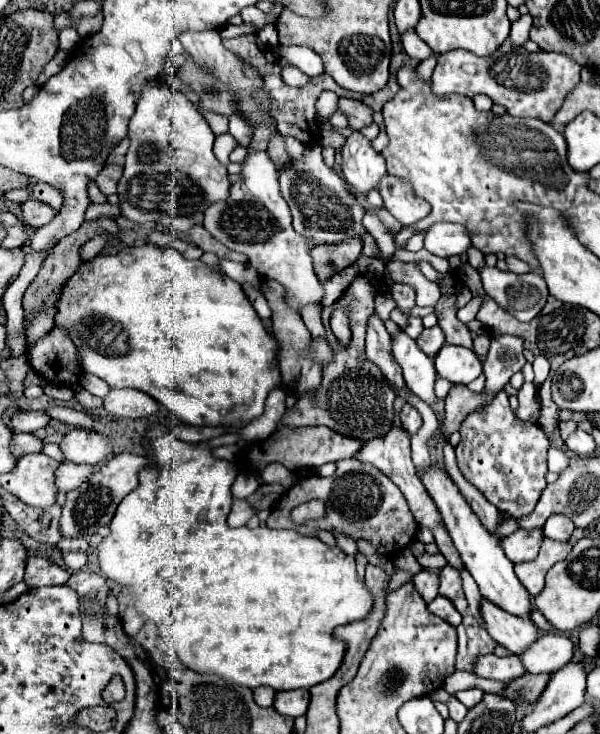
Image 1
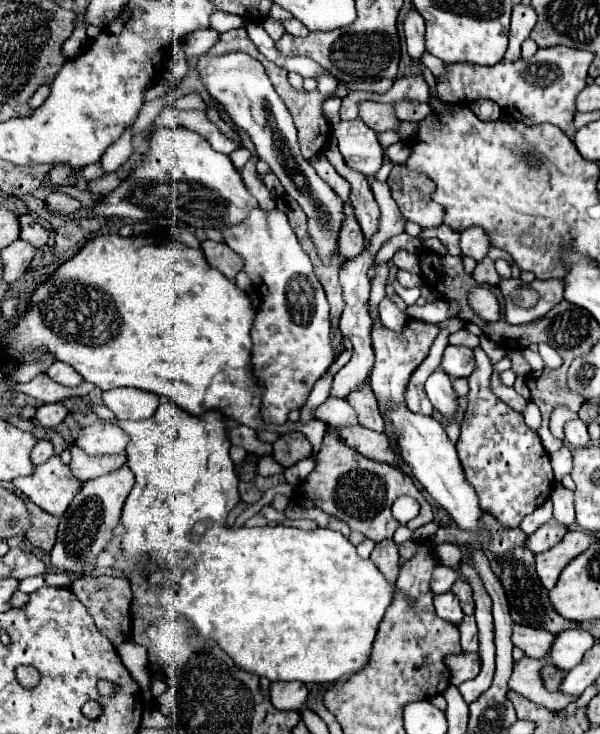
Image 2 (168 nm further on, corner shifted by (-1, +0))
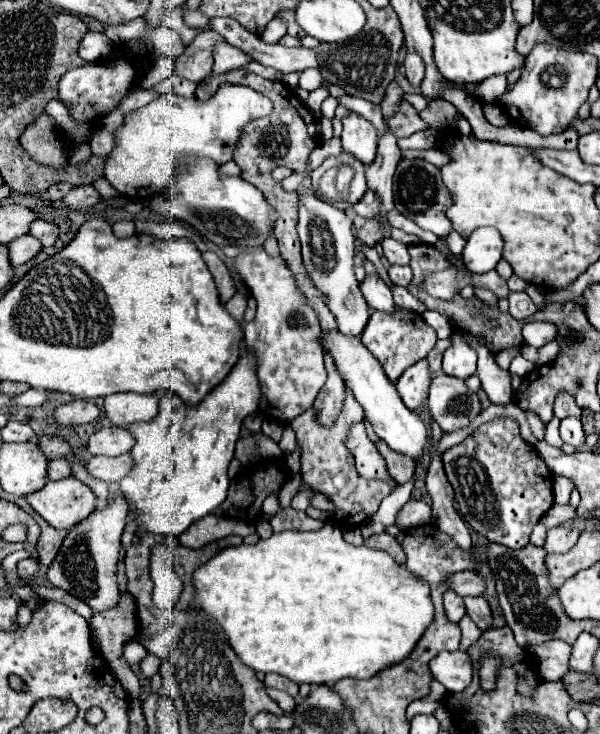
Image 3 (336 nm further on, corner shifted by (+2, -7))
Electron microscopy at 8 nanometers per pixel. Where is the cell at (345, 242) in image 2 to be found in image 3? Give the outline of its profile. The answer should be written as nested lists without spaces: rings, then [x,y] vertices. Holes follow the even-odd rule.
[[[361,216],[353,218],[353,230],[355,230],[355,238],[363,244],[363,246],[375,246],[381,240],[379,234],[379,220],[365,220]]]

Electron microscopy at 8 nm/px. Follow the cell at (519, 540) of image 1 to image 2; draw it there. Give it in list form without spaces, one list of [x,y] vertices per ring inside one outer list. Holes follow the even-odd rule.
[[[550,519],[546,525],[542,525],[536,533],[528,535],[528,541],[526,541],[526,547],[532,551],[532,553],[542,553],[550,547],[554,547],[558,541],[562,541],[562,537],[568,533],[568,527],[564,525],[558,525],[554,519]]]

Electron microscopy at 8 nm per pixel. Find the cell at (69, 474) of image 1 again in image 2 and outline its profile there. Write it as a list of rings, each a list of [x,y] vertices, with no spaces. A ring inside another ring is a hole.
[[[76,445],[70,447],[72,453],[72,461],[70,461],[70,469],[74,473],[76,479],[80,481],[90,481],[96,479],[100,475],[112,473],[116,469],[120,469],[126,463],[126,455],[106,455],[106,457],[90,457],[86,453],[82,453],[82,449],[78,449]]]

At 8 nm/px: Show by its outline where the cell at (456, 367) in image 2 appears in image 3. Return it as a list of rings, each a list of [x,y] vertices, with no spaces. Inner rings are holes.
[[[459,334],[451,336],[453,344],[443,354],[443,372],[461,380],[467,380],[475,374],[477,354],[473,348],[465,344],[465,340]]]

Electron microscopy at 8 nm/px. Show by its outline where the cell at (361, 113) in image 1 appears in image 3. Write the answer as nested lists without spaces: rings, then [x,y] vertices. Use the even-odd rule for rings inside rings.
[[[401,102],[399,104],[399,110],[395,114],[389,116],[387,120],[387,126],[391,130],[391,134],[395,134],[395,138],[407,138],[419,130],[425,130],[429,128],[421,118],[419,118],[419,112],[407,104],[407,110],[405,110],[405,104]]]

